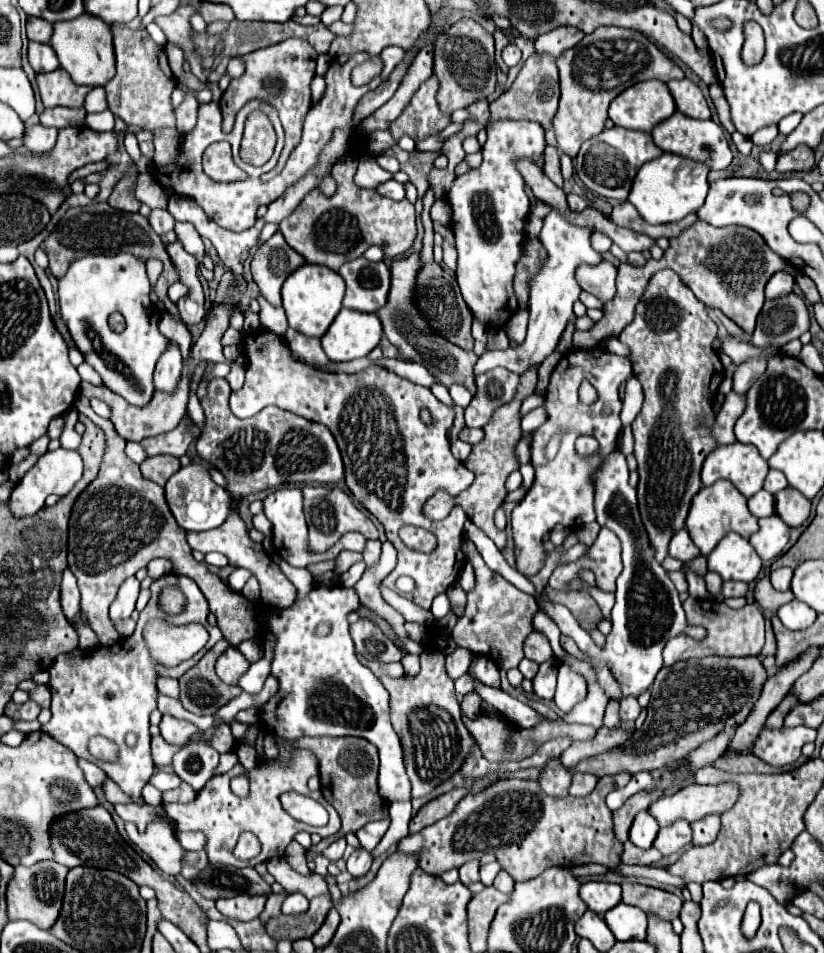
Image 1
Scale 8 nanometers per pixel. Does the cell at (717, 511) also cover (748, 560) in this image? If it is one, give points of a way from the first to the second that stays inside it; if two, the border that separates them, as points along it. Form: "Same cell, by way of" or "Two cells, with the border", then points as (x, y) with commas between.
Two cells, with the border (706, 556), (712, 552), (712, 549), (728, 533), (738, 533), (744, 539), (749, 539)

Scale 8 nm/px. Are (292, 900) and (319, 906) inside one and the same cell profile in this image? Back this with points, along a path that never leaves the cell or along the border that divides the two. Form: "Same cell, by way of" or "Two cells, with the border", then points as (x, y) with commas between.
Two cells, with the border (281, 914), (299, 915), (302, 913), (306, 913), (306, 911), (309, 909), (309, 900)

